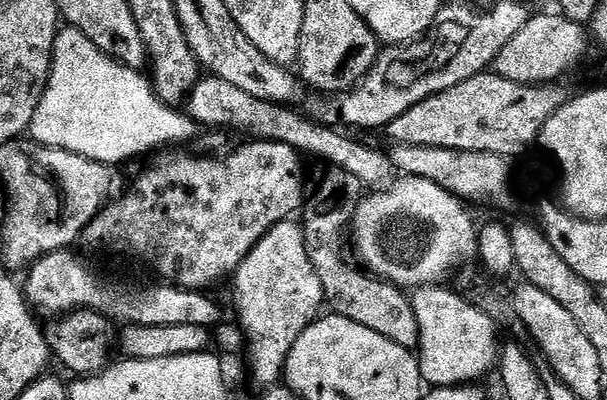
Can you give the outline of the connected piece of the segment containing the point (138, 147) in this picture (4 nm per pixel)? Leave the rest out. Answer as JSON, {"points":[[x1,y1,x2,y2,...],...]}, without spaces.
{"points":[[65,27,58,32,53,48,53,70,31,126,31,137,36,144,66,149,117,167,120,161,149,153,156,145,173,147,176,141,189,141,199,132,196,121,158,97,144,72,128,69,113,58,102,56,98,77,85,77,85,61,77,53,93,52,91,39,79,30]]}

